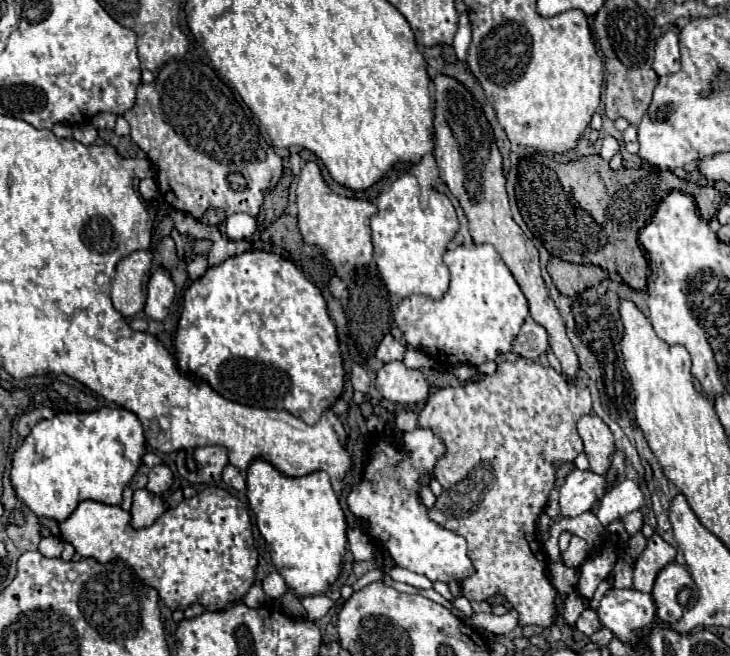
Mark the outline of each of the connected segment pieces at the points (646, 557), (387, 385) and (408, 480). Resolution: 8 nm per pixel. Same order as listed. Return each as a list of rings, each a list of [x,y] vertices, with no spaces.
[[[650,536],[646,542],[646,548],[636,558],[634,564],[634,588],[640,592],[652,592],[656,574],[670,562],[674,562],[676,550],[664,542],[660,536]]]
[[[402,362],[384,364],[376,374],[374,386],[386,400],[402,406],[420,406],[426,402],[430,392],[424,374],[406,368]]]
[[[426,428],[406,432],[402,438],[402,450],[396,450],[392,444],[378,438],[372,448],[372,462],[368,462],[362,482],[348,494],[348,508],[368,524],[368,534],[382,542],[398,566],[422,574],[432,582],[462,582],[474,572],[466,552],[466,540],[450,530],[444,530],[436,522],[430,522],[428,510],[418,494],[420,472],[432,472],[434,462],[442,454],[444,444],[432,430]]]

